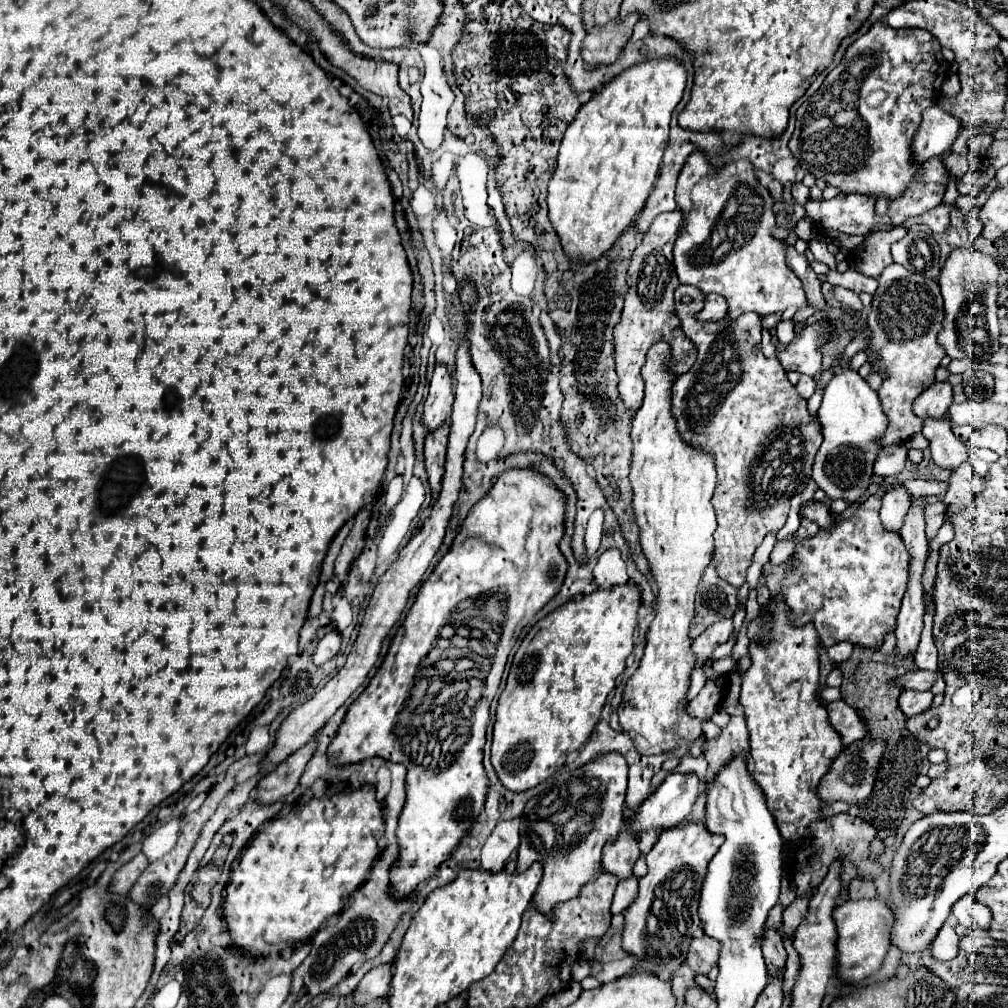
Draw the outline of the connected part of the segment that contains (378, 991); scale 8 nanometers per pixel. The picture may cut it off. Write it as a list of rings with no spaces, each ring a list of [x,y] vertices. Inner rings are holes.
[[[392,962],[376,966],[360,980],[360,984],[354,992],[354,1002],[368,1004],[374,998],[386,996],[390,990],[390,982],[392,982]]]

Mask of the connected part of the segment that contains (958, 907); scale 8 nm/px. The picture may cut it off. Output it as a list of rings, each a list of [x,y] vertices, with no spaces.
[[[974,894],[960,898],[952,906],[952,914],[958,920],[958,924],[962,924],[964,928],[982,930],[984,934],[988,934],[988,924],[992,922],[992,910],[988,910],[984,904],[976,902]]]

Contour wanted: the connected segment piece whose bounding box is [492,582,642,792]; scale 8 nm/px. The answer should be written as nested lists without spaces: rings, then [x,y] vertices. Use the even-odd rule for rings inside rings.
[[[626,582],[608,590],[594,590],[552,610],[546,618],[536,622],[522,640],[508,674],[504,692],[500,694],[492,740],[492,766],[500,782],[514,792],[524,792],[542,784],[552,776],[572,752],[578,752],[596,724],[606,704],[608,694],[616,686],[616,678],[632,654],[632,634],[638,626],[638,610],[642,606],[642,588]]]

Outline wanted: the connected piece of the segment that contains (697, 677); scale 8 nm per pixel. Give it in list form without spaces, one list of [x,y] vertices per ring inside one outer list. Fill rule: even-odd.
[[[704,666],[695,668],[692,671],[691,684],[688,690],[688,696],[686,696],[686,698],[688,698],[688,702],[690,702],[694,697],[698,695],[705,683],[706,675],[704,671]]]

